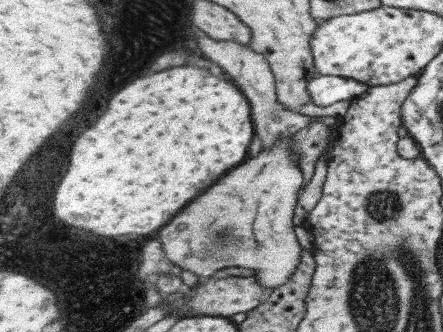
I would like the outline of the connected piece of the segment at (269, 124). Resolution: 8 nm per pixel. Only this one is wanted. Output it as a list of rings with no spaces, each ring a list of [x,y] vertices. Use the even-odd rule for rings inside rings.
[[[194,27],[194,34],[197,38],[198,47],[200,47],[202,55],[206,53],[206,57],[210,57],[212,61],[216,61],[220,67],[228,69],[226,73],[232,75],[232,79],[242,85],[246,97],[252,101],[252,113],[254,113],[254,121],[256,121],[256,133],[262,141],[263,149],[274,147],[280,139],[293,137],[295,133],[310,127],[312,117],[302,115],[299,112],[286,109],[279,101],[277,96],[277,83],[274,72],[271,70],[267,59],[256,53],[251,45],[240,45],[238,41],[216,41],[210,35],[204,33],[202,29]]]

